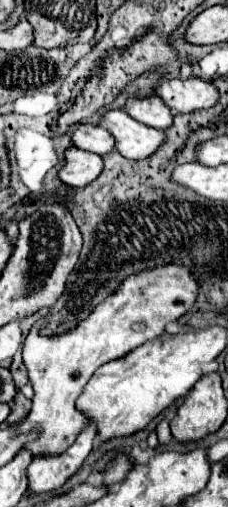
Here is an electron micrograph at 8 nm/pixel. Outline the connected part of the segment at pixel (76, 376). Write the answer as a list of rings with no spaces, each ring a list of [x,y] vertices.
[[[157,265],[157,269],[145,269],[145,273],[125,277],[121,287],[117,287],[117,293],[97,305],[97,309],[93,309],[77,329],[69,329],[69,333],[59,333],[55,337],[31,331],[23,343],[23,363],[27,365],[35,397],[21,431],[25,433],[39,425],[41,437],[25,447],[33,455],[63,453],[89,423],[75,407],[81,389],[85,389],[85,381],[89,381],[101,365],[127,355],[149,339],[159,337],[169,323],[177,321],[197,305],[197,289],[201,287],[197,285],[197,277],[193,277],[189,265]]]

